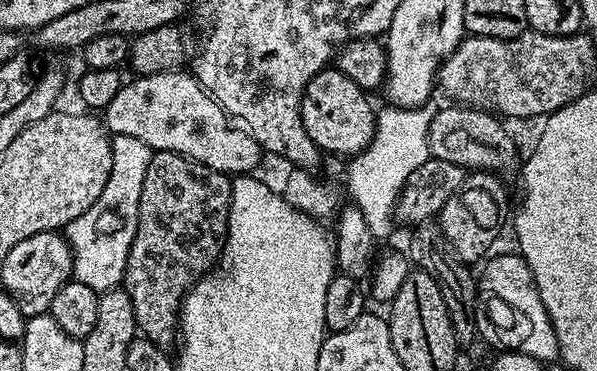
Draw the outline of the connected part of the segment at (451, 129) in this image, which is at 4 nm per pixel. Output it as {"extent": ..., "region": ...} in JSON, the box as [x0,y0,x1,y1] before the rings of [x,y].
{"extent":[428,106,517,172],"region":[[[476,106],[441,107],[434,114],[428,130],[428,151],[437,160],[454,162],[465,170],[479,170],[482,172],[517,171],[516,144],[512,136],[499,124],[491,111],[481,110]]]}

